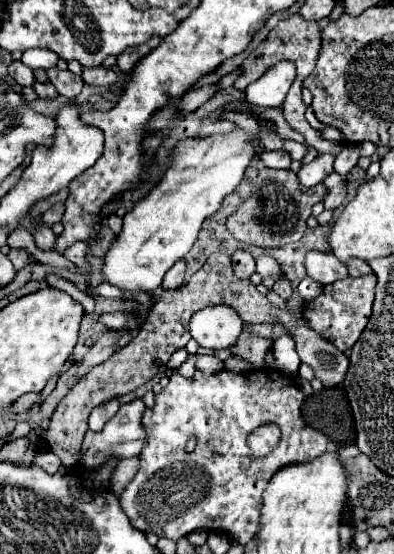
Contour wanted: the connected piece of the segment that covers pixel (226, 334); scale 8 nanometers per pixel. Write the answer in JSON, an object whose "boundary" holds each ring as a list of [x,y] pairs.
{"boundary":[[[227,306],[205,308],[193,314],[189,334],[201,348],[231,348],[241,334],[241,318]]]}

